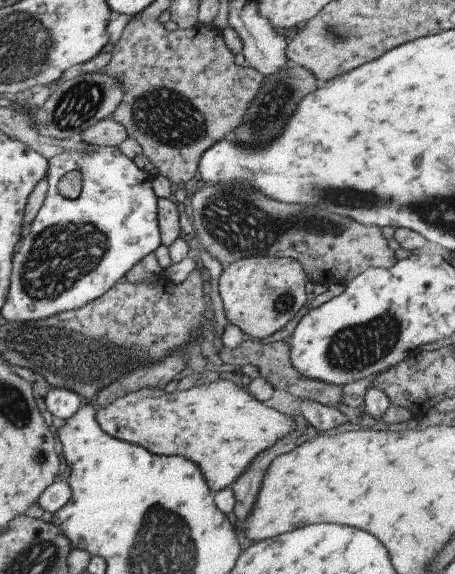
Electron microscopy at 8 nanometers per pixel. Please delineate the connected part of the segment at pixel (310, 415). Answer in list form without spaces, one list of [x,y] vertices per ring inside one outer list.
[[[301,400],[300,410],[297,414],[301,414],[303,418],[311,425],[311,431],[316,430],[319,433],[338,430],[343,424],[348,422],[347,416],[342,414],[335,407],[321,405],[314,401]]]

